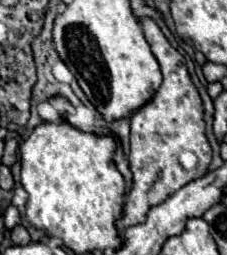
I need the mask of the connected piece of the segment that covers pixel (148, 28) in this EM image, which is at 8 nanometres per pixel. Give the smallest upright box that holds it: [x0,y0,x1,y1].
[115,18,211,236]

